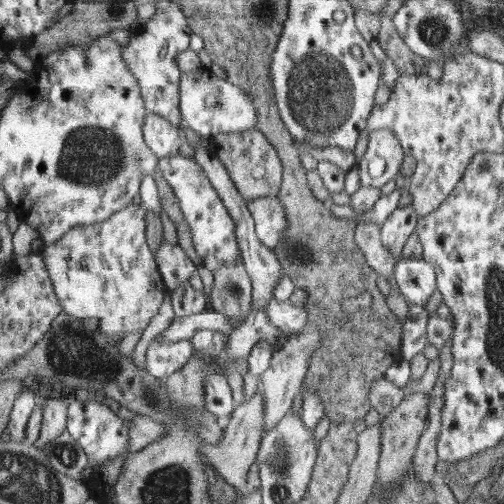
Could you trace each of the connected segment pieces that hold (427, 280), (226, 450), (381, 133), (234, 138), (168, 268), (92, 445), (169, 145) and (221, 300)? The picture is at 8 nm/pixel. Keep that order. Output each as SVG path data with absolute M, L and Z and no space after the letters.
M422 258L400 259L393 265L398 292L409 304L423 306L436 286L436 272Z
M257 392L251 400L244 400L235 408L232 418L225 424L225 435L221 437L221 441L217 444L201 443L201 454L207 456L207 460L217 474L223 477L223 480L230 486L234 486L235 490L241 494L241 498L245 498L245 494L249 494L249 468L256 464L258 452L265 434L265 398L263 392Z
M386 129L371 132L367 153L362 156L361 160L358 160L356 167L360 177L360 186L380 189L385 183L392 182L397 171L400 171L403 156L404 151L400 148L395 134Z
M258 129L237 134L221 134L213 138L213 152L227 168L229 177L247 201L279 194L283 184L284 165L263 132Z
M164 240L162 246L158 246L156 261L160 268L161 276L164 277L165 284L171 290L176 289L188 281L191 276L197 274L197 264L185 250L178 246L173 246L171 242Z
M73 398L68 408L68 431L84 448L89 456L90 465L105 464L117 456L126 456L129 452L129 426L122 423L117 414L112 412L104 402L92 398Z
M149 114L144 125L144 138L148 145L157 153L159 159L177 155L183 142L182 132L170 120L157 114Z
M243 263L235 267L223 265L213 273L216 280L211 294L212 308L231 317L233 328L237 329L252 312L252 279Z

